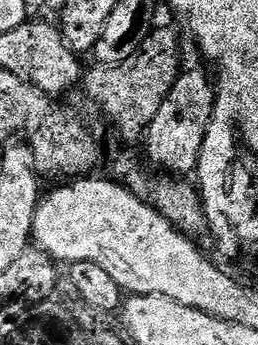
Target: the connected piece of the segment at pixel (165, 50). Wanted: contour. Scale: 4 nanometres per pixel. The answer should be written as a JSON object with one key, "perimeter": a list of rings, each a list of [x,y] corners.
{"perimeter":[[[156,26],[151,34],[145,37],[145,41],[141,41],[141,45],[137,49],[137,53],[133,53],[133,57],[128,57],[125,61],[121,61],[121,65],[116,67],[105,67],[95,65],[84,74],[81,80],[82,90],[87,90],[87,95],[115,122],[115,127],[127,139],[135,139],[146,132],[147,126],[153,121],[153,117],[157,117],[157,109],[161,109],[161,105],[165,101],[165,97],[169,97],[169,93],[175,90],[175,82],[179,80],[181,74],[181,66],[179,67],[179,35],[175,31],[170,31],[167,27]]]}

